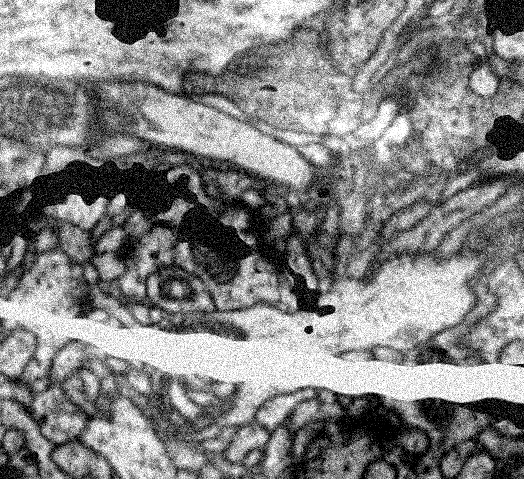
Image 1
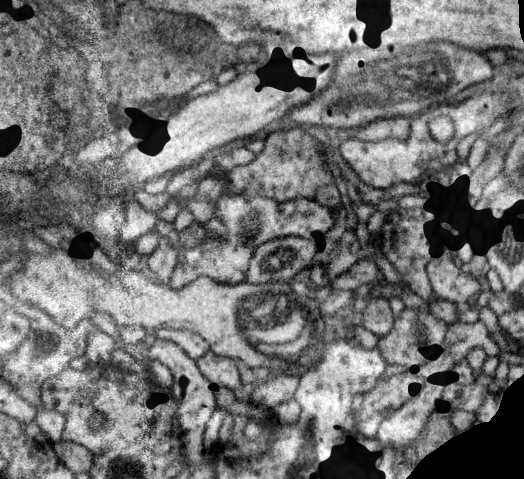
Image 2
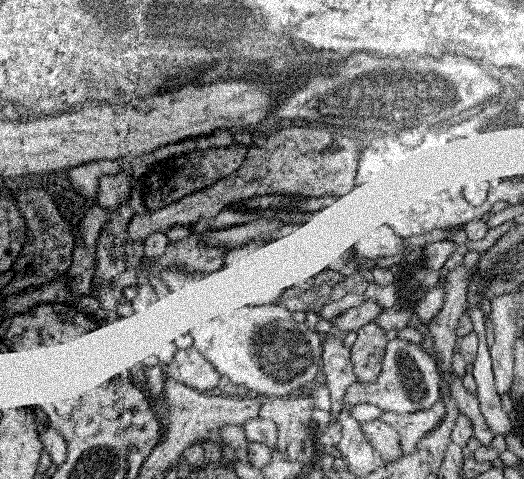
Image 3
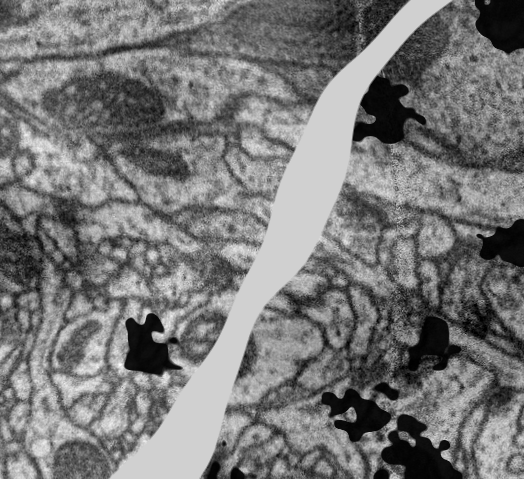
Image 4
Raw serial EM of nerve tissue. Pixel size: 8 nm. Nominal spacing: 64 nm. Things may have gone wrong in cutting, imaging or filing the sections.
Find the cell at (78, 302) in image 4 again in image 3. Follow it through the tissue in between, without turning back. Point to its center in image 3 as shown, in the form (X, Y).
(412, 334)

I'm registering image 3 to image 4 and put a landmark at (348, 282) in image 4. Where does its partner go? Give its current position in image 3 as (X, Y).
(167, 238)

